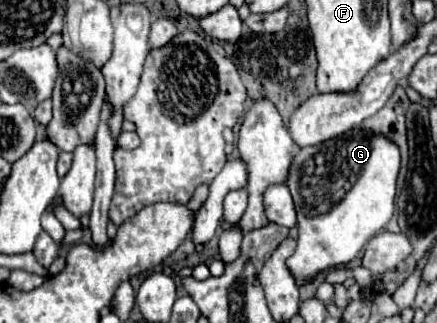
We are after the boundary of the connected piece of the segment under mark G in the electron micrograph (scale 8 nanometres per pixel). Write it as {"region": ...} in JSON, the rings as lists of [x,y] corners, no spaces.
{"region":[[[363,128],[347,130],[337,138],[331,138],[317,146],[301,148],[295,154],[287,178],[287,188],[293,196],[297,212],[299,238],[297,238],[297,250],[287,260],[287,266],[293,272],[297,284],[307,282],[317,272],[329,266],[351,262],[365,246],[365,242],[371,240],[389,224],[395,212],[395,188],[399,168],[401,168],[401,154],[397,144],[393,140],[387,140],[387,136],[375,136],[375,132]]]}

